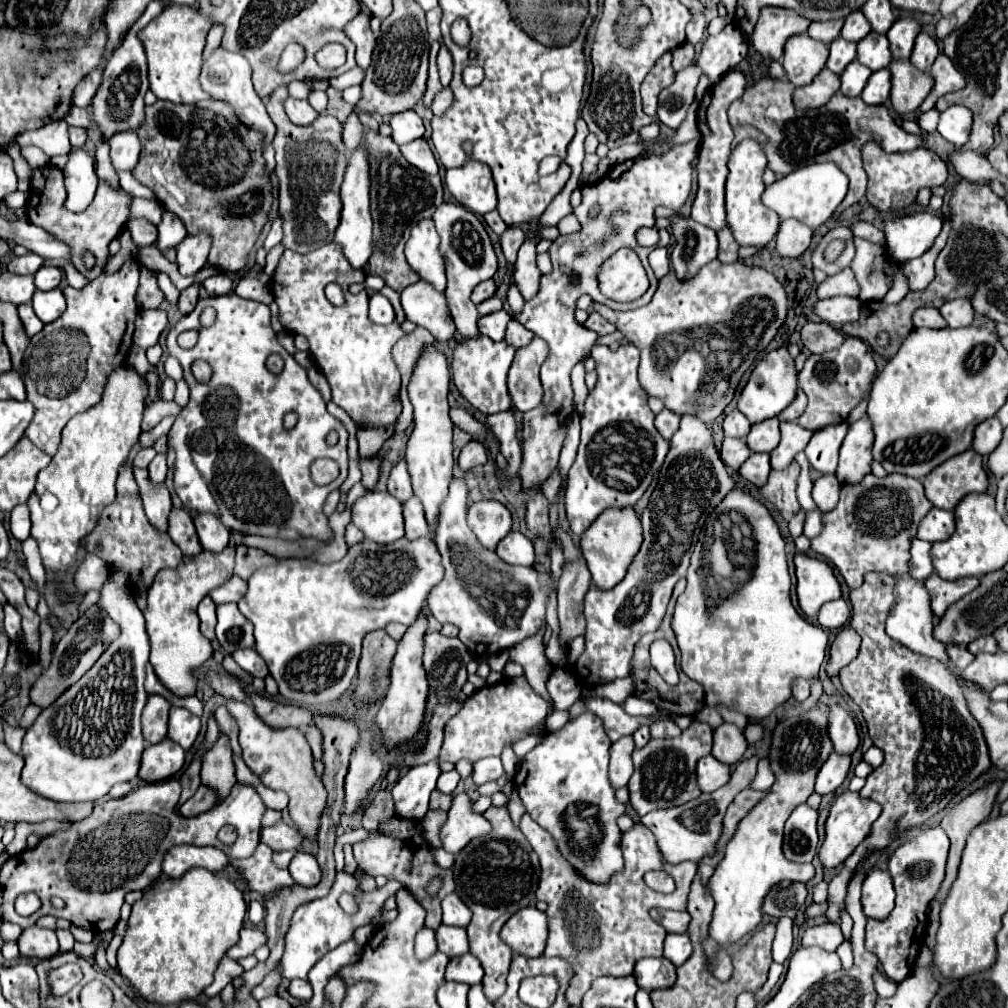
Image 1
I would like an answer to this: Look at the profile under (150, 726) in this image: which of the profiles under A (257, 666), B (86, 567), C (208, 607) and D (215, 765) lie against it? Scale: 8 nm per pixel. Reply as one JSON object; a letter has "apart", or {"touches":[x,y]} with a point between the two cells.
{"A":"apart","B":"apart","C":"apart","D":"apart"}

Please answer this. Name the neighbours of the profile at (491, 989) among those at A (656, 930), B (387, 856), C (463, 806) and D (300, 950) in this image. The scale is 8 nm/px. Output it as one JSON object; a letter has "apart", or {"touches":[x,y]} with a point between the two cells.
{"A":{"touches":[538,858]},"B":{"touches":[453,879]},"C":{"touches":[477,836]},"D":"apart"}

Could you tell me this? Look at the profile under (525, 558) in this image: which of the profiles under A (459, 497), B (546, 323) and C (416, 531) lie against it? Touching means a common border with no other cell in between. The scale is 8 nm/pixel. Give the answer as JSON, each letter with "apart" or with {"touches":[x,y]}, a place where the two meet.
{"A":{"touches":[510,564]},"B":{"touches":[533,546]},"C":"apart"}

